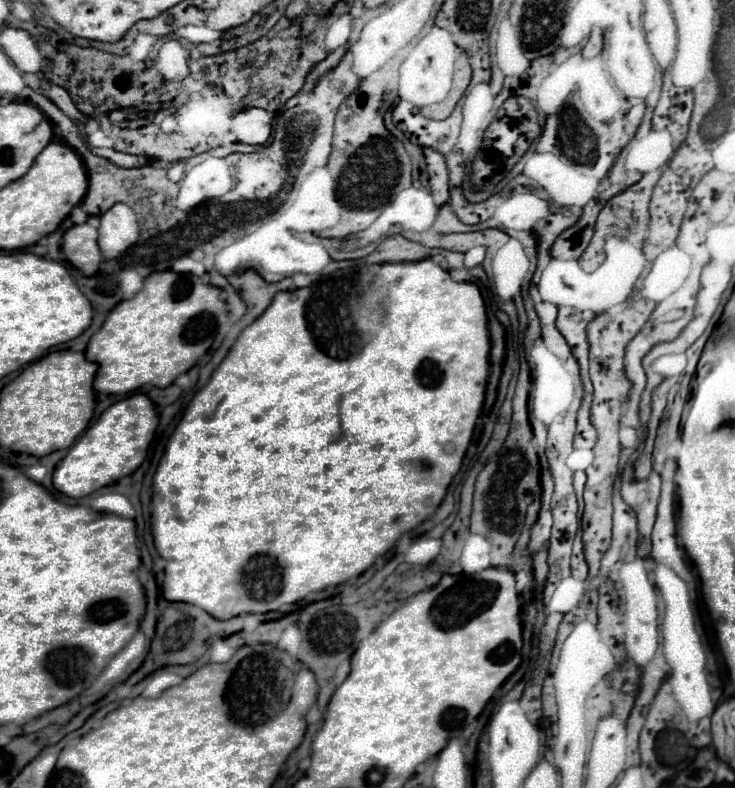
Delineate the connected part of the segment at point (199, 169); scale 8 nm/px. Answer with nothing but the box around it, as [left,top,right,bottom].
[176,157,232,211]

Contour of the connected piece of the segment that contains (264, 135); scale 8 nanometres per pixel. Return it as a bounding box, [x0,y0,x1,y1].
[228,109,272,145]

